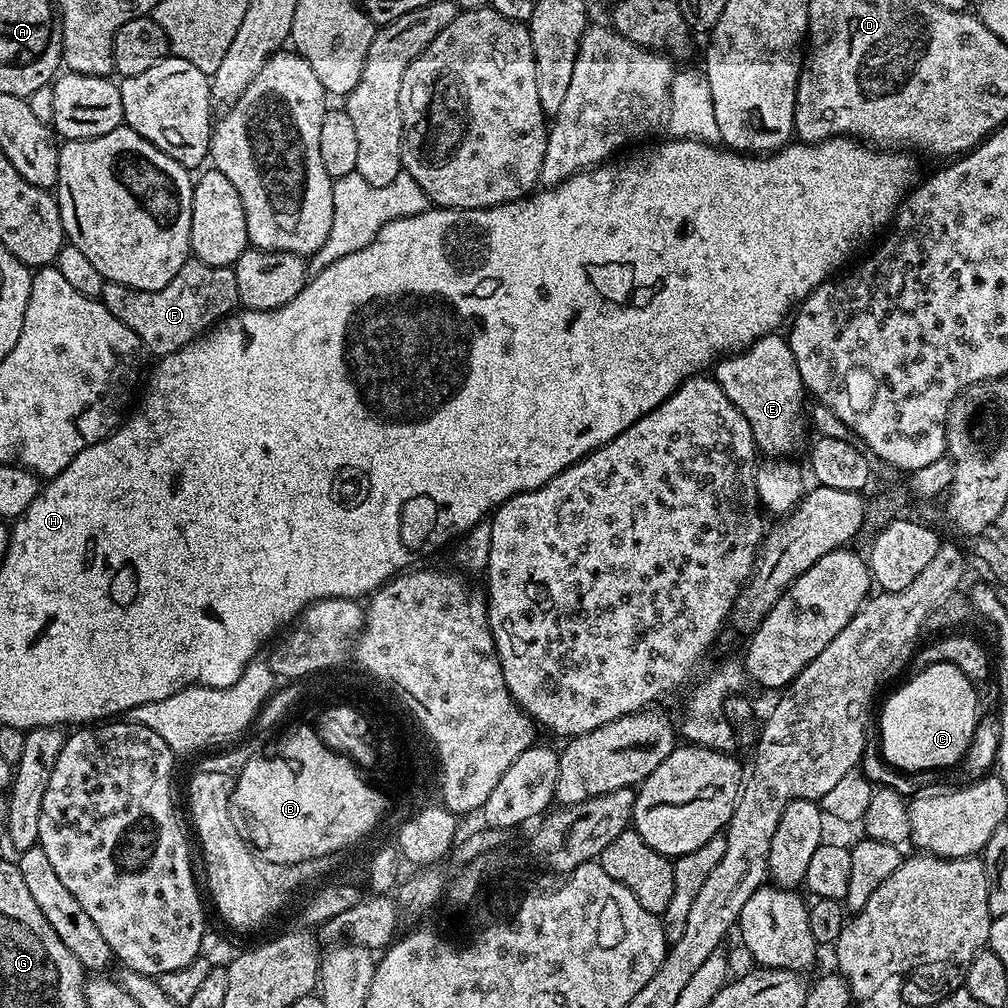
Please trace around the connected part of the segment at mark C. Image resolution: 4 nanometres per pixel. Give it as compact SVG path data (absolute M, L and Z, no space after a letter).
M931 664L911 678L878 712L883 757L904 774L959 765L967 754L978 719L977 685L958 666L949 664Z

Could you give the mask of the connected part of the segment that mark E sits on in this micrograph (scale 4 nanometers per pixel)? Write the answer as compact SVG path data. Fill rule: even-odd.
M769 334L760 340L756 340L749 348L741 348L739 352L734 352L726 356L719 357L715 361L714 378L718 386L742 410L746 422L750 422L750 430L756 439L757 449L768 458L788 458L805 444L809 439L810 420L806 415L806 406L804 410L804 396L806 389L802 382L802 374L798 374L798 362L794 362L794 354L790 350L787 339L780 334Z

